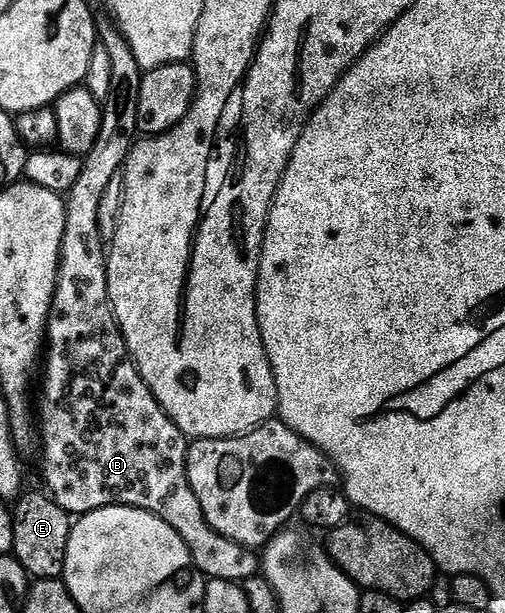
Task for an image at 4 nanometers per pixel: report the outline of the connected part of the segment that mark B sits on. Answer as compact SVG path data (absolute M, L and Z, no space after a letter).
M113 24L101 26L100 44L112 59L112 88L108 91L108 99L101 102L100 135L96 137L96 144L90 148L90 152L85 154L80 179L76 179L65 198L62 258L58 268L56 295L46 324L44 368L40 373L42 394L39 397L37 394L36 397L36 429L40 434L40 449L42 445L42 477L46 480L44 489L63 511L71 515L91 513L94 509L103 509L109 505L127 505L148 511L168 523L168 527L172 527L176 535L184 539L184 543L190 548L194 566L203 577L215 581L245 583L259 572L259 554L220 535L208 523L200 499L196 499L186 474L188 438L162 410L160 403L146 386L145 379L138 374L138 367L130 356L126 340L118 328L118 320L114 317L114 308L110 305L106 278L108 249L100 231L100 201L108 191L112 177L123 172L130 150L134 148L139 136L136 107L140 99L144 70L136 63L136 57L132 55L132 49L128 47L122 32L114 28Z

